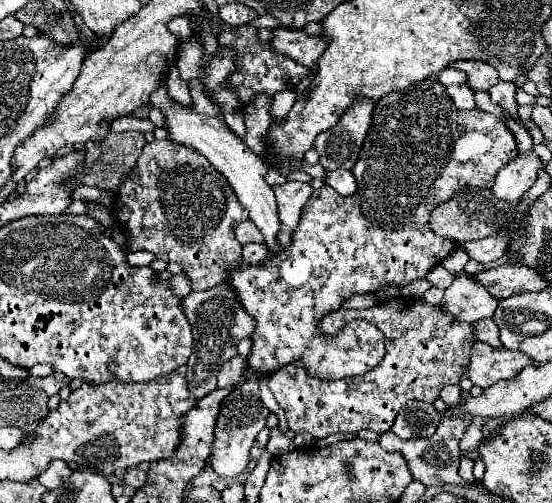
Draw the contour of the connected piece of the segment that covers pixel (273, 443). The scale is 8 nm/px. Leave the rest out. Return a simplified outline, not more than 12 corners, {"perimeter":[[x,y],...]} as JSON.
{"perimeter":[[278,425],[270,430],[266,449],[275,457],[292,452],[291,439]]}

